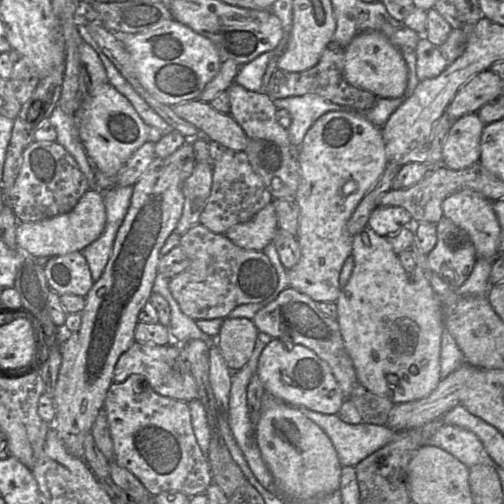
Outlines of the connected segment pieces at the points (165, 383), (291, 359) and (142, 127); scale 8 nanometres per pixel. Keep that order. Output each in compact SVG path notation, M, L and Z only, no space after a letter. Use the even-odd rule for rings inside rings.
M136 341L118 359L114 371L113 383L121 383L131 374L143 375L154 392L189 403L199 399L196 381L190 372L187 362L183 359L180 345L170 343L156 345L138 343Z
M272 339L261 352L257 376L267 392L298 408L335 415L346 399L330 366L314 351L300 344L287 344L280 339Z
M110 83L98 85L79 112L80 141L97 171L115 176L133 153L149 141L151 127L139 117L130 101Z

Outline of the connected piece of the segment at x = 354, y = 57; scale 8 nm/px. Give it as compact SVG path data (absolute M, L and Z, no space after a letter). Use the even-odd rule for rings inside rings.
M372 31L355 36L344 52L346 81L378 98L398 98L408 85L408 68L402 53L381 32Z

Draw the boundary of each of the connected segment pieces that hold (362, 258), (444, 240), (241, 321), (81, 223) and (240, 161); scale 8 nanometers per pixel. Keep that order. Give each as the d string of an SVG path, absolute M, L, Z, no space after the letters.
M369 226L353 236L351 256L354 258L354 268L348 283L340 291L336 305L337 321L358 382L395 405L427 397L442 380L442 299L433 290L429 280L414 281L403 268L387 238L376 234Z
M444 216L436 224L436 230L437 243L427 255L429 267L434 274L441 277L452 288L457 289L465 283L476 263L474 245L463 229Z
M225 318L217 335L217 347L228 367L237 371L250 359L259 331L247 318Z
M90 188L69 212L38 222L18 223L16 227L17 247L28 256L55 257L81 251L98 239L106 225L106 210L103 192Z
M226 149L219 160L212 161L211 192L200 215L199 224L214 233L225 234L234 225L251 220L272 201L271 193L253 170L247 154Z

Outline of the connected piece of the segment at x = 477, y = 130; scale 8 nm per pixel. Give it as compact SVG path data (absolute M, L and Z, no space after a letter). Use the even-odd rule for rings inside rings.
M469 113L455 120L445 139L442 165L452 170L460 170L479 161L484 127L485 124L477 113Z

